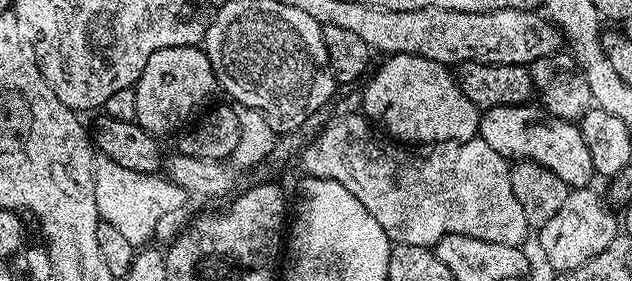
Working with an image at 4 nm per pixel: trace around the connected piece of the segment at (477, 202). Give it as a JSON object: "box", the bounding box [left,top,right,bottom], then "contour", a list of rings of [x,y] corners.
{"box":[301,113,529,248],"contour":[[[358,113],[334,119],[301,153],[302,173],[345,184],[345,188],[349,188],[349,192],[369,208],[369,216],[381,224],[385,236],[400,246],[413,244],[433,248],[446,234],[473,236],[482,242],[510,246],[524,245],[529,227],[521,204],[517,204],[517,196],[513,196],[511,166],[508,159],[493,152],[485,140],[476,136],[464,142],[436,142],[428,145],[424,154],[415,155],[394,141],[379,142],[374,132],[372,123]]]}

